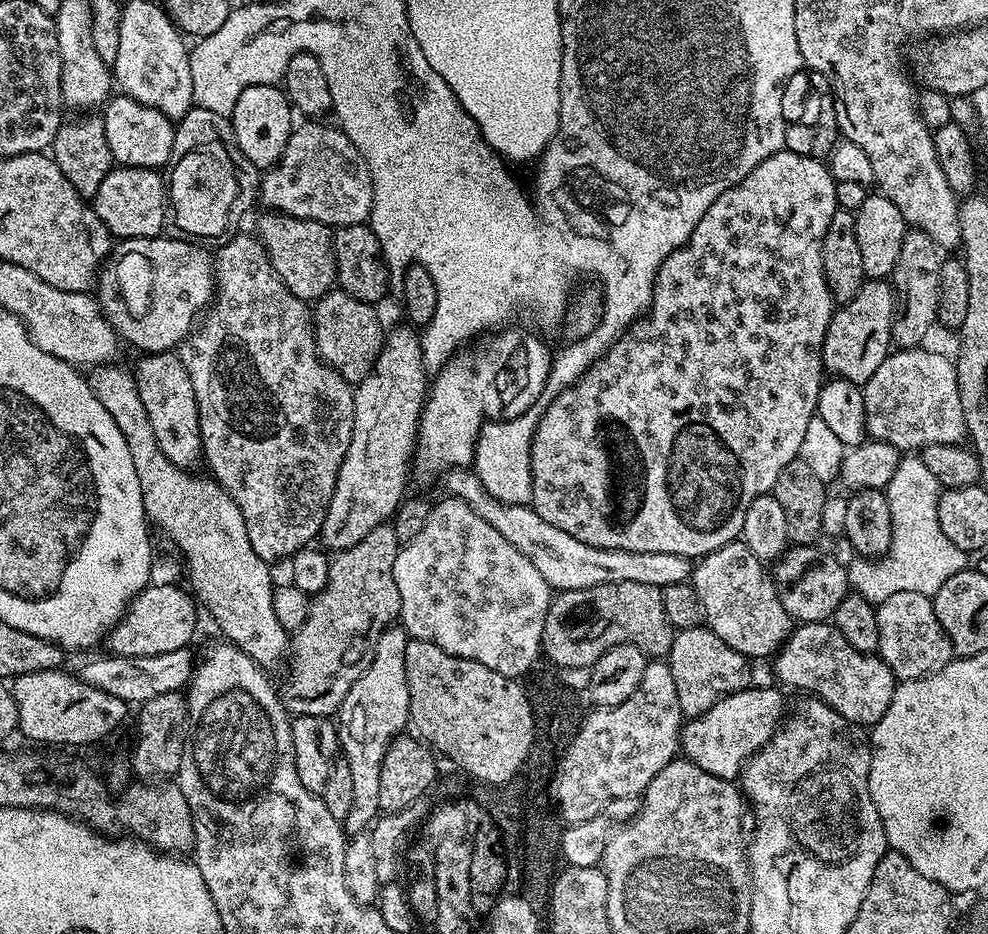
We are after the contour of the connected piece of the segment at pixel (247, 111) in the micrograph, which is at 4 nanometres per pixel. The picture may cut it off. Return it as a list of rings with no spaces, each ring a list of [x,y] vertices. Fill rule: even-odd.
[[[274,84],[250,86],[238,94],[238,102],[234,102],[231,139],[236,140],[240,152],[259,170],[273,168],[282,158],[282,150],[286,150],[286,142],[294,127],[294,109],[288,103],[283,87]]]

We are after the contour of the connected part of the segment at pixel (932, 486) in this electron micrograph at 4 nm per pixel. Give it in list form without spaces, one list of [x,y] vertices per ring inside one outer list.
[[[908,454],[901,459],[886,489],[892,519],[890,546],[879,558],[856,558],[853,564],[847,565],[851,591],[874,605],[886,602],[890,594],[902,594],[902,590],[914,590],[914,594],[933,597],[938,590],[942,590],[946,578],[954,578],[954,574],[969,567],[969,553],[958,550],[958,546],[942,534],[942,526],[938,526],[941,491],[938,478],[926,470],[926,462],[922,462],[919,455]]]

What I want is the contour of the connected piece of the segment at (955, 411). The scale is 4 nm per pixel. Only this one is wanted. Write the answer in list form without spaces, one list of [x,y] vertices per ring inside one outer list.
[[[917,346],[893,351],[874,370],[874,378],[862,386],[865,402],[865,426],[867,435],[899,448],[908,454],[925,448],[927,444],[959,444],[968,436],[966,418],[962,414],[962,398],[958,398],[956,365],[940,352],[931,352],[928,346]]]

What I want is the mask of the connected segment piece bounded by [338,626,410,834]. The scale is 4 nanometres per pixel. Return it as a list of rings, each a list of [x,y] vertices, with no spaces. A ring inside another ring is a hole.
[[[389,626],[372,648],[372,661],[362,678],[350,686],[338,713],[338,748],[350,766],[354,802],[342,821],[345,833],[361,831],[360,824],[371,825],[380,812],[378,789],[382,779],[382,758],[392,741],[409,727],[410,686],[406,682],[406,646],[409,635],[403,627]],[[405,727],[405,728],[404,728]]]

